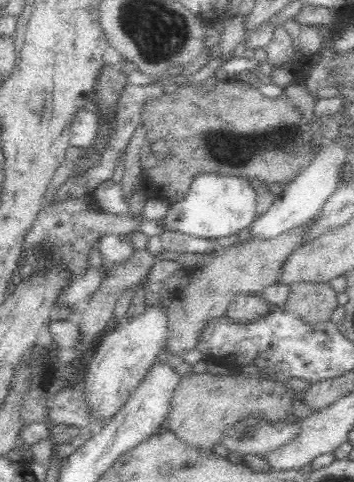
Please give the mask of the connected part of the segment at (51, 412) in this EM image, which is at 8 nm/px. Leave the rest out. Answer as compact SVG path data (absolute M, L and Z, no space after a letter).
M65 387L55 392L49 401L45 401L45 411L46 420L51 425L76 426L80 431L88 429L89 418L85 415L85 400L81 391Z

